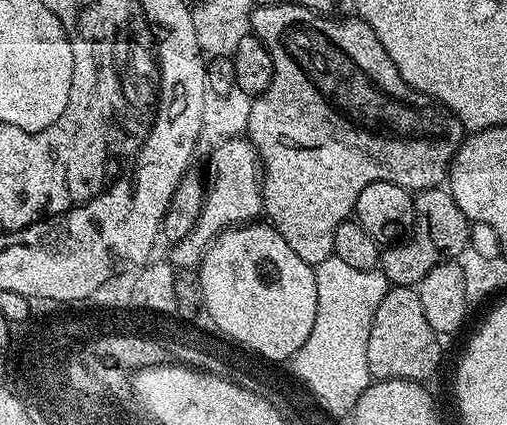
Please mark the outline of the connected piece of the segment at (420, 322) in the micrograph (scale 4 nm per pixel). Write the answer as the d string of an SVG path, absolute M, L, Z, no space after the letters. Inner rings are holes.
M391 286L385 300L377 304L370 332L369 367L375 380L409 380L426 383L439 370L443 358L440 335L429 328L425 320L425 308L421 308L421 296L414 286Z

